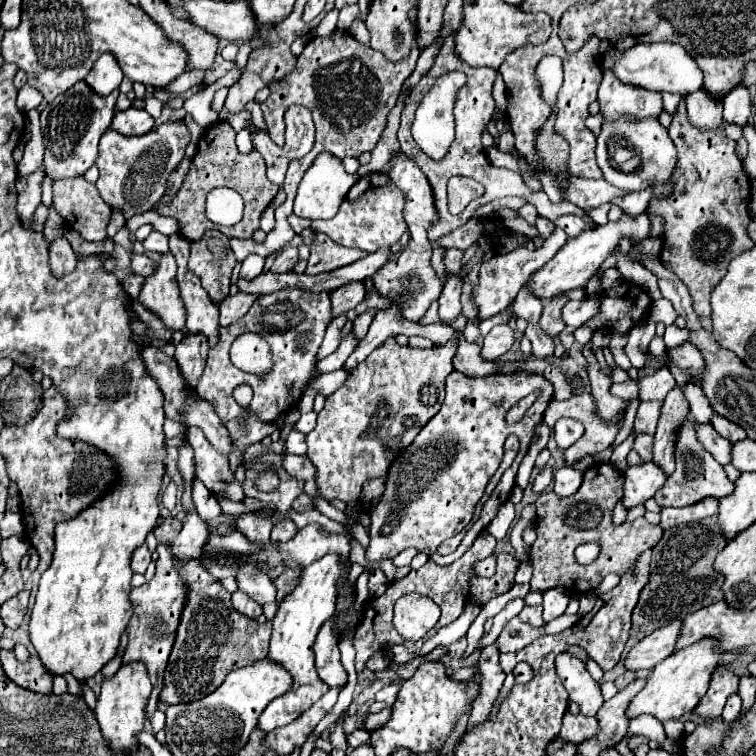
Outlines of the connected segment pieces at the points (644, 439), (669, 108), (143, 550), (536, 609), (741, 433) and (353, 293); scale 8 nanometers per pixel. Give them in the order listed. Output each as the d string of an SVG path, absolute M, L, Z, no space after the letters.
M639 434L639 438L635 438L633 450L641 456L643 462L649 462L649 460L651 460L651 448L653 448L653 436L649 436L649 434Z
M662 92L661 95L663 99L664 110L667 111L671 116L673 116L677 111L677 107L682 96L677 93L668 92Z
M141 544L141 546L133 552L133 558L131 558L131 570L133 570L135 574L145 574L149 562L151 562L151 552L149 552L147 544Z
M525 606L525 608L521 610L519 618L521 618L523 622L535 626L535 628L545 626L545 622L543 622L543 618L541 618L541 606Z
M713 416L713 428L715 428L715 432L721 436L721 438L727 438L731 444L735 444L737 440L745 440L747 436L745 436L745 430L741 428L741 426L737 426L737 424L733 424L733 422L729 422L729 420L725 420L725 418L721 418L721 416Z
M349 282L341 288L337 288L331 294L331 304L333 304L333 318L353 310L365 296L365 286L363 282Z

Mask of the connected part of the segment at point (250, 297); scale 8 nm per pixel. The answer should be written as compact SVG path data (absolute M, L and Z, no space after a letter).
M237 292L235 296L227 296L221 306L221 326L229 326L235 320L239 320L241 316L245 316L245 312L249 312L249 308L253 306L253 300L257 300L259 294L245 294L245 292Z

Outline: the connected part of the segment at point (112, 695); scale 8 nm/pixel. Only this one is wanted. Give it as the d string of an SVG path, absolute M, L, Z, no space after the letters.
M141 662L123 664L111 678L103 680L101 694L97 700L97 720L103 736L109 740L115 752L135 752L137 750L137 732L143 730L145 722L145 706L151 696L151 680L147 676L147 668Z

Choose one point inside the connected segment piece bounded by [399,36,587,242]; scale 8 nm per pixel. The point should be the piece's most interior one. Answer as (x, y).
(466, 157)

